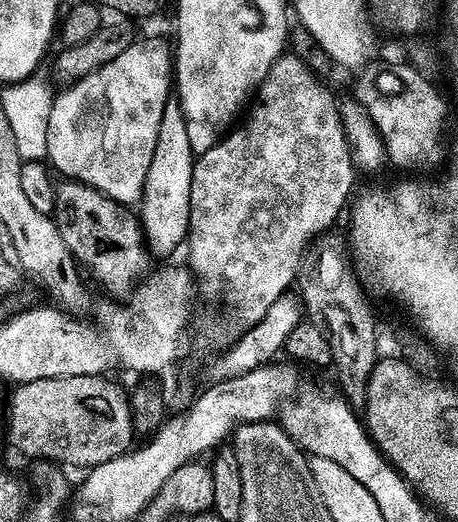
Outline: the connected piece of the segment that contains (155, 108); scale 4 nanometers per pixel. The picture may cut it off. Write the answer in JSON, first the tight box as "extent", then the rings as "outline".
{"extent":[48,39,172,205],"outline":[[[146,39],[143,43],[123,46],[102,66],[88,74],[75,78],[71,87],[53,96],[48,117],[48,152],[58,167],[71,171],[71,176],[110,196],[119,205],[138,205],[142,200],[145,174],[156,147],[160,119],[165,102],[172,95],[172,51],[158,39]]]}

